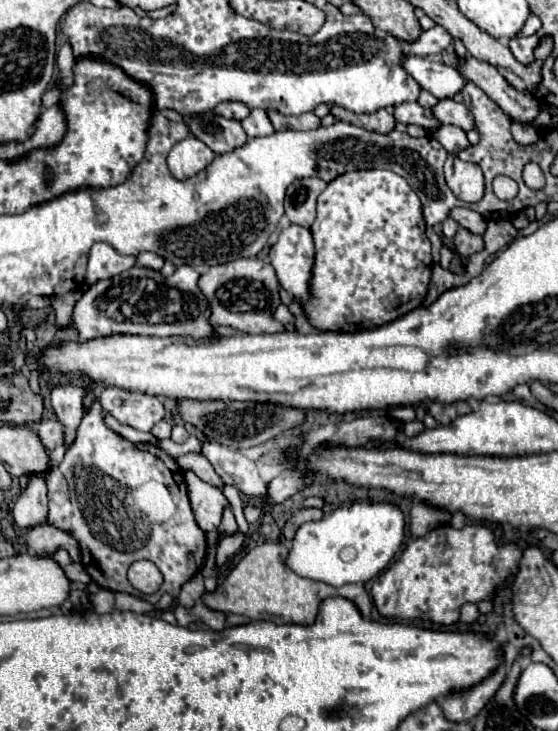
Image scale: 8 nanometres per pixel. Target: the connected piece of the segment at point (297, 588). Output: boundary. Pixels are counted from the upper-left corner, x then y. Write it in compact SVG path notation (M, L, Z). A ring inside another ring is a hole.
M278 542L258 544L234 566L234 570L224 578L224 582L218 586L216 592L212 592L212 594L206 592L202 596L202 602L208 604L212 610L244 614L250 620L308 626L308 624L314 624L322 600L332 598L332 596L340 596L340 598L354 602L366 620L370 618L372 600L366 594L362 584L344 584L340 588L334 588L334 586L328 586L322 582L302 578L286 566L288 552L290 552L290 548L284 544L278 544Z

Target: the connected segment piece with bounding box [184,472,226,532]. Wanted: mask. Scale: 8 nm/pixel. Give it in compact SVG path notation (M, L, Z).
M184 472L184 480L198 526L204 532L216 530L220 526L222 510L226 508L226 496L218 488L202 482L194 472Z

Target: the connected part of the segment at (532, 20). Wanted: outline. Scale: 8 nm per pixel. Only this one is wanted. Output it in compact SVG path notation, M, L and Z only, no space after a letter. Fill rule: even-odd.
M530 14L530 18L526 20L526 24L524 24L524 28L522 28L520 36L532 36L532 34L536 34L536 32L540 30L540 26L542 26L540 18L538 18L536 14Z

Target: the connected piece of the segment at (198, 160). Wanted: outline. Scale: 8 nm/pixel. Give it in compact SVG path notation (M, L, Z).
M188 136L170 150L166 164L176 180L186 180L204 170L214 160L214 156L216 154L202 140Z

